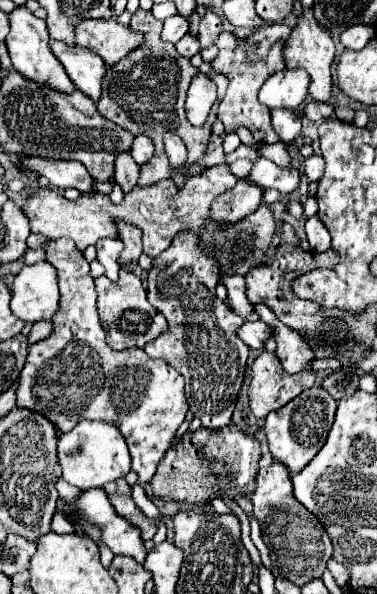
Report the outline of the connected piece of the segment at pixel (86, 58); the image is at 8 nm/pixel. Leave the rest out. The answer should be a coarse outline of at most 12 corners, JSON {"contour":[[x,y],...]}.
{"contour":[[49,39],[75,87],[99,101],[107,71],[93,51]]}

